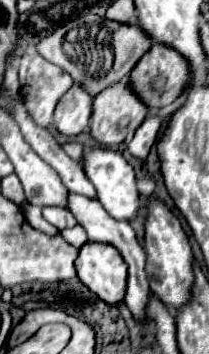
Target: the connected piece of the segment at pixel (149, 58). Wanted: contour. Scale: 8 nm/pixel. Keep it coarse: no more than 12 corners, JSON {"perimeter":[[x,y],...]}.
{"perimeter":[[155,43],[135,65],[131,85],[161,109],[185,93],[189,61]]}

